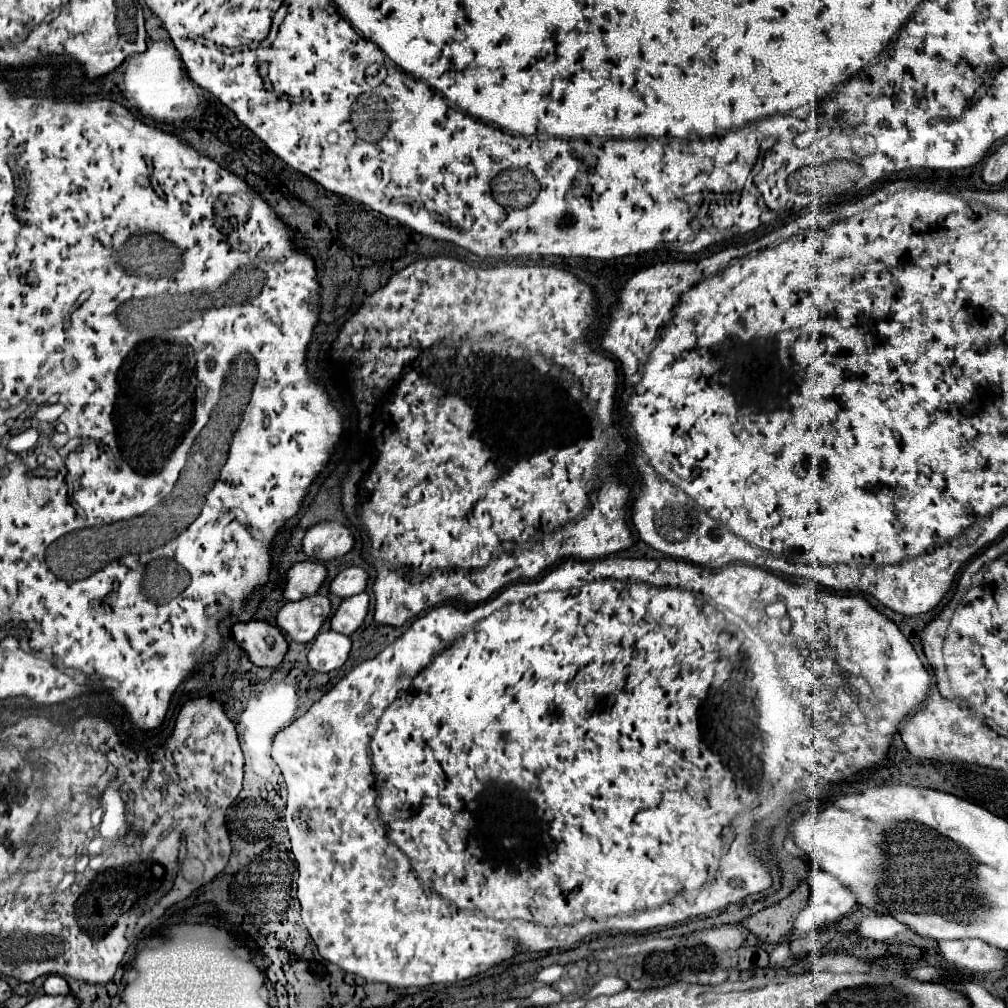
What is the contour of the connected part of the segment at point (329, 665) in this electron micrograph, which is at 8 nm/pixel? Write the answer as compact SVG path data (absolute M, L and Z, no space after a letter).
M334 631L320 633L308 651L308 663L318 673L334 671L342 667L344 661L348 659L350 647L352 647L352 641L346 635L340 635Z

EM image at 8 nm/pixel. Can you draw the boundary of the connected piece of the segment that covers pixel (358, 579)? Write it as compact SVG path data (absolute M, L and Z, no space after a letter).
M350 567L340 571L332 581L330 581L330 593L338 597L350 597L356 593L362 593L366 589L368 573L360 567Z

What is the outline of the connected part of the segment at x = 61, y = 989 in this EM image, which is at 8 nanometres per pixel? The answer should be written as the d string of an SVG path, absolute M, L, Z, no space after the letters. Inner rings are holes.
M50 975L46 981L44 981L44 993L46 995L68 995L70 993L70 987L68 983L58 977L58 975Z

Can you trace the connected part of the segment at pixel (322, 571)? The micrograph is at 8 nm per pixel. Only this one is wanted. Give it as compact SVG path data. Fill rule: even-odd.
M314 561L294 563L286 573L286 583L282 595L286 601L300 601L318 591L322 581L326 579L326 567Z

